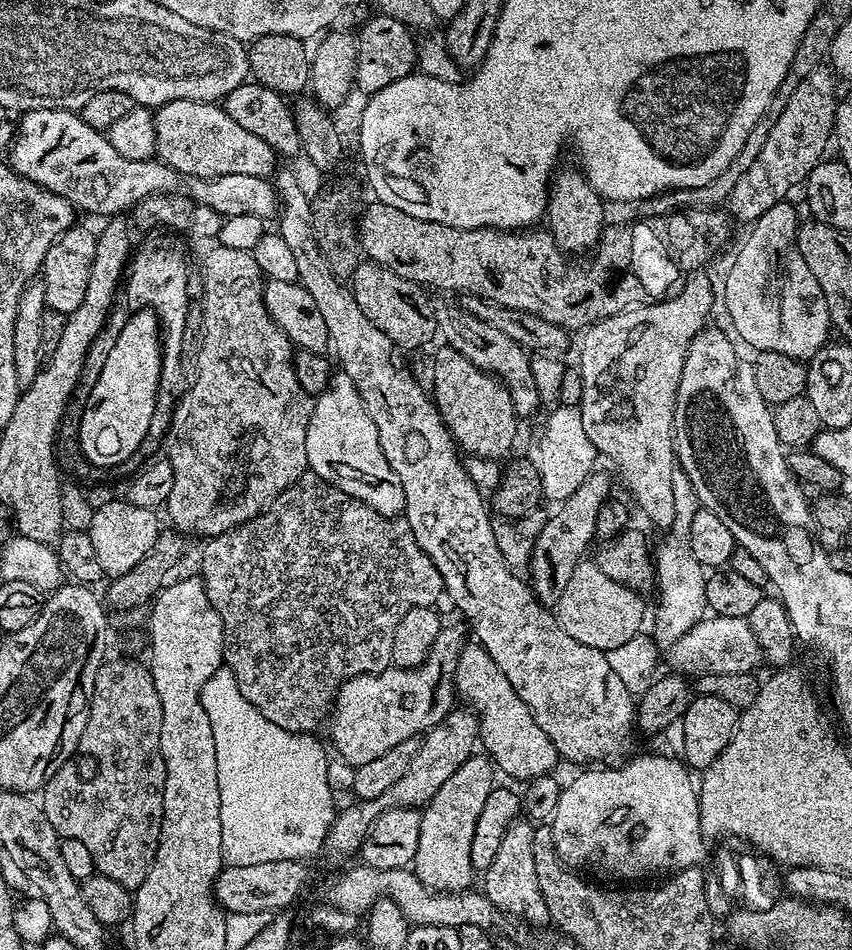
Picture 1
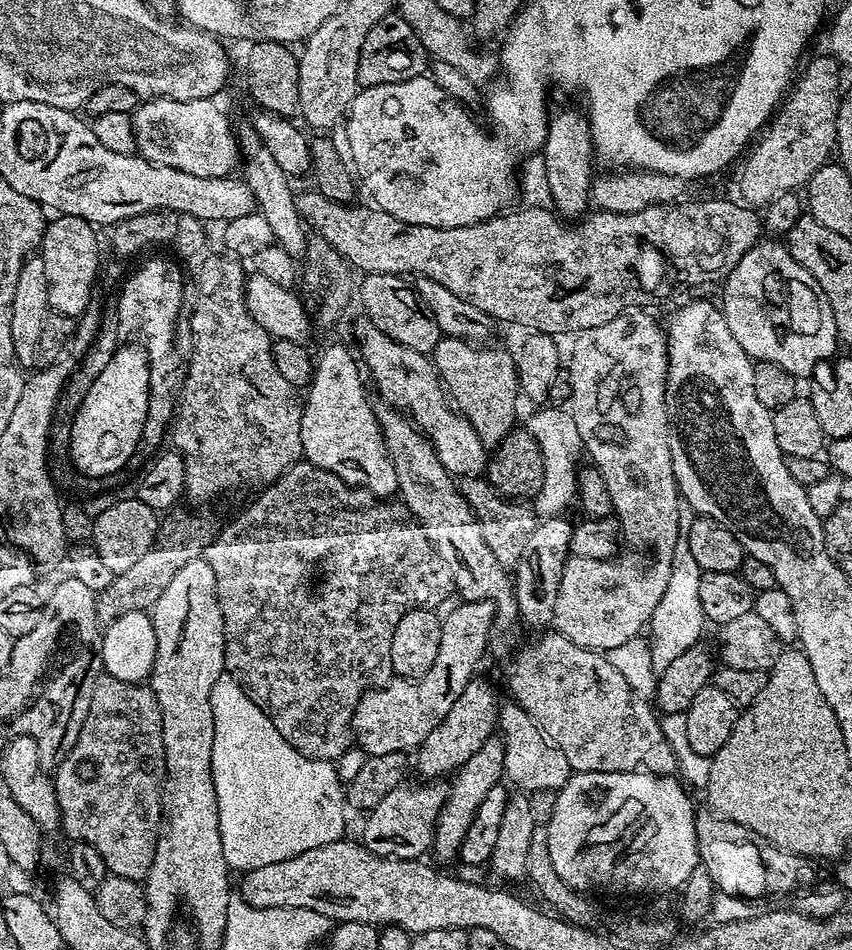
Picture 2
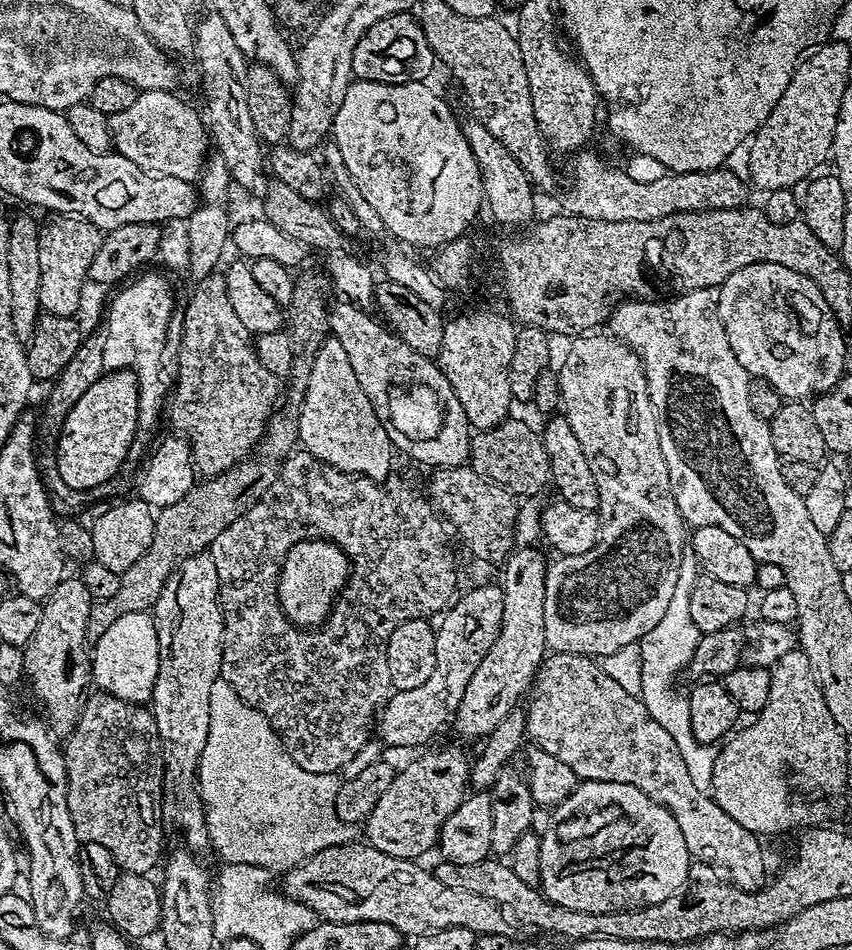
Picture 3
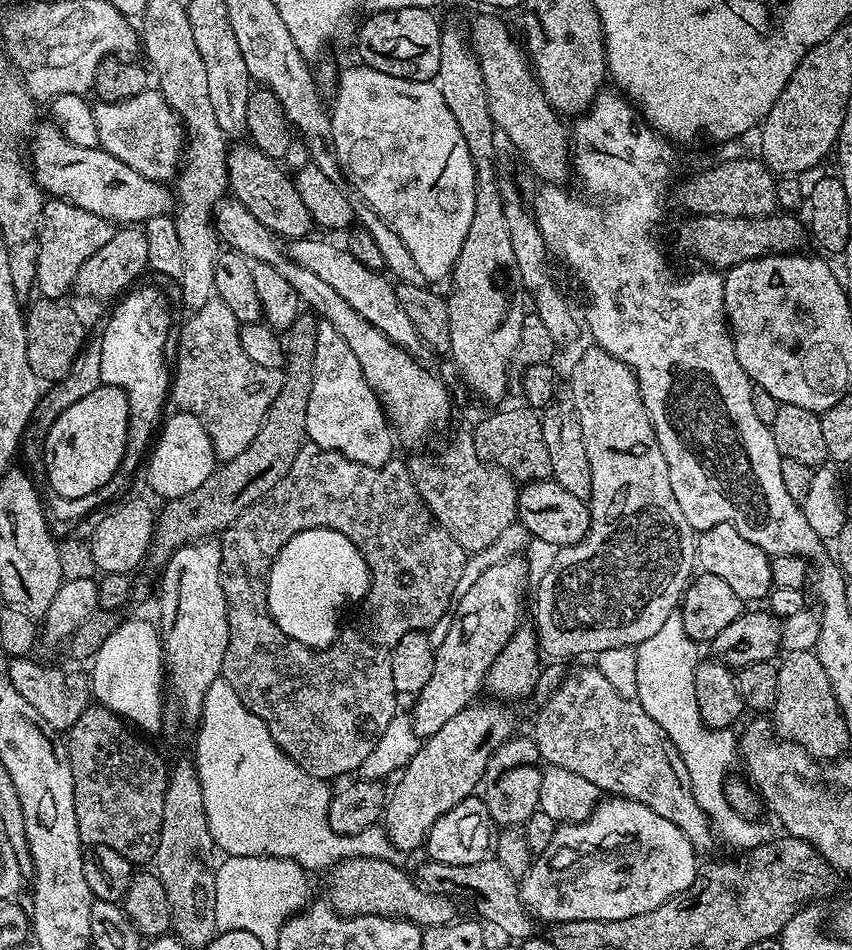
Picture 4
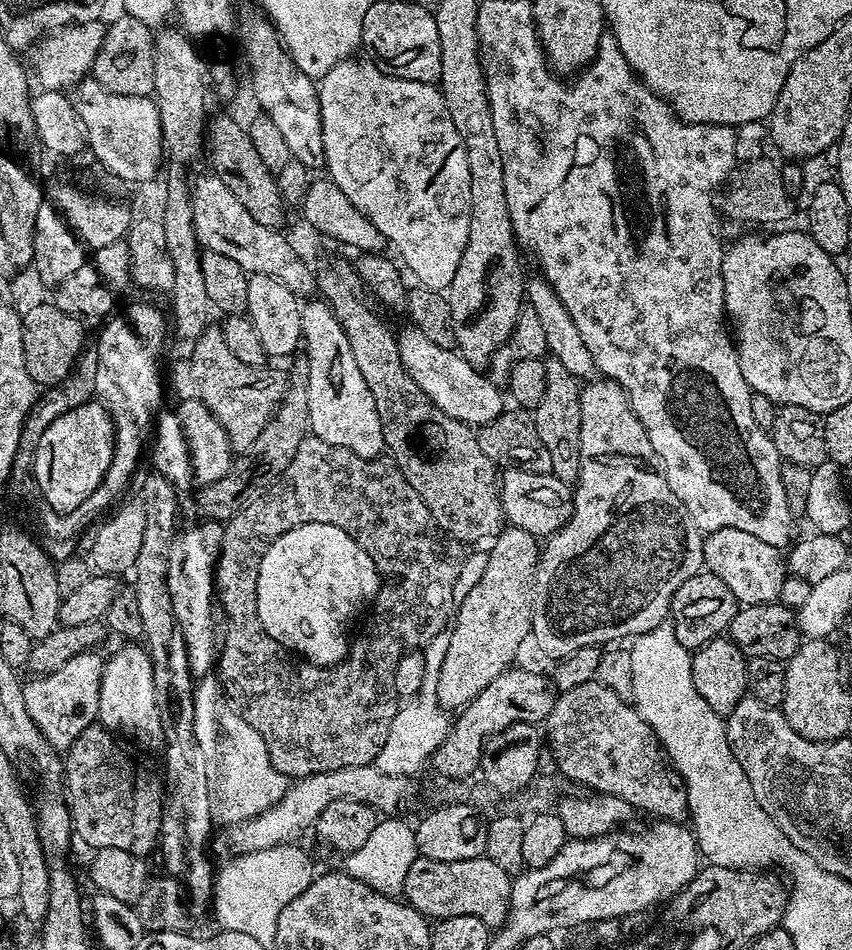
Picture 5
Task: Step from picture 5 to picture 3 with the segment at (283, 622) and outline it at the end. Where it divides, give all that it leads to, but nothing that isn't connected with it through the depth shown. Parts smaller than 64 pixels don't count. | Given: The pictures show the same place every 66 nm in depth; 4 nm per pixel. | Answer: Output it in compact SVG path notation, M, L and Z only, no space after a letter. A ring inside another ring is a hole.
M304 540L301 544L296 544L280 565L278 591L280 605L284 607L284 613L297 626L319 626L323 624L328 618L328 613L332 611L332 605L336 603L338 593L347 584L349 575L348 556L337 544L332 544L328 540Z

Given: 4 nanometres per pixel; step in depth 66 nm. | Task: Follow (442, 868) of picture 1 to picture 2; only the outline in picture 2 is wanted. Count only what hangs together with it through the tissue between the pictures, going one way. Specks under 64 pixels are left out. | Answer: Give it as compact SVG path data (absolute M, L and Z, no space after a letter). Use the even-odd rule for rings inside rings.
M493 734L451 777L447 800L436 819L436 833L432 838L431 851L436 852L438 859L455 861L459 857L462 838L466 838L466 830L470 830L470 822L474 822L474 814L477 813L478 806L482 804L493 786L501 783L503 779L504 764L504 742Z

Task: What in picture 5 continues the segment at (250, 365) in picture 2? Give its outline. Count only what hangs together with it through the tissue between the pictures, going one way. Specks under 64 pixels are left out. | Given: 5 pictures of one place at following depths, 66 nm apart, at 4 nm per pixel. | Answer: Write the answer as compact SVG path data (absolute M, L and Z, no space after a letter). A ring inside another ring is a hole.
M209 326L191 345L192 353L188 361L172 376L180 400L197 400L202 402L218 418L226 430L228 441L233 449L246 450L262 434L266 422L271 420L276 405L284 397L286 376L283 371L269 366L246 366L246 362L234 358L234 350L226 346L224 329Z

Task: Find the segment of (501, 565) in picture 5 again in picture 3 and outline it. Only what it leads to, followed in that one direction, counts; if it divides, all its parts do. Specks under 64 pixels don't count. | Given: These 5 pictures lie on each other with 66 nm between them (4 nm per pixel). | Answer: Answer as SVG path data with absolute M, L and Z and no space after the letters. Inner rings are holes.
M499 583L484 584L462 596L439 617L440 624L438 622L435 629L437 658L426 684L414 690L393 691L379 709L374 728L385 745L419 749L424 746L419 744L438 735L440 727L455 717L458 702L462 702L462 694L466 694L466 686L470 678L474 678L474 670L478 670L478 662L482 662L490 646L494 646L504 614L503 587Z

